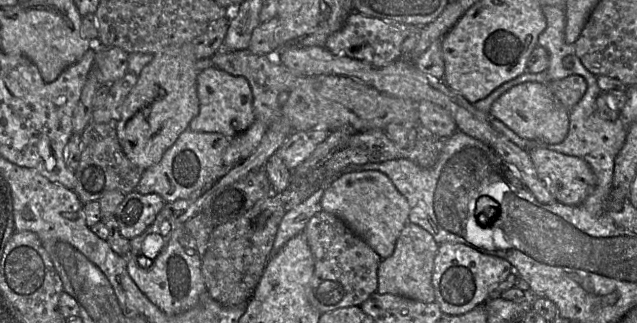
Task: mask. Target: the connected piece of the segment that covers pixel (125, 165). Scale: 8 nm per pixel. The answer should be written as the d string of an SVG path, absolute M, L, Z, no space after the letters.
M91 122L81 134L81 155L77 169L75 170L76 184L73 191L83 204L98 201L109 191L120 191L124 195L135 191L143 170L134 165L123 152L117 139L116 122L108 123Z

